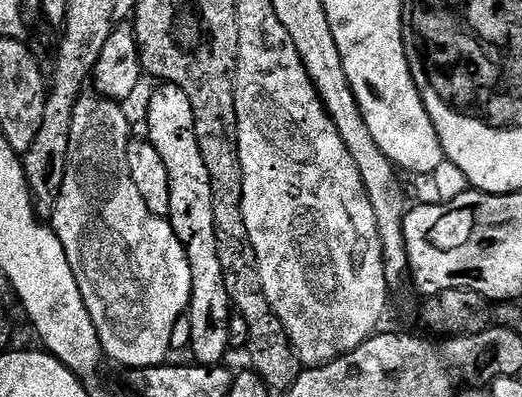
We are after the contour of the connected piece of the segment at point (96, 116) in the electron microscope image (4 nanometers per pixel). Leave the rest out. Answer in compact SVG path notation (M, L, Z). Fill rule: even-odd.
M84 93L73 108L65 184L61 188L61 196L57 200L55 213L51 215L49 222L54 229L55 235L61 240L61 248L65 248L65 256L73 268L73 276L77 280L79 291L85 300L85 308L89 308L89 316L93 316L93 324L97 328L97 336L103 345L104 355L110 361L112 358L113 361L120 362L121 365L127 366L126 368L131 370L144 370L150 366L162 366L168 361L167 354L172 353L170 340L173 335L173 326L180 317L188 313L191 304L193 272L189 272L189 256L185 252L181 240L177 240L170 221L161 216L153 216L153 212L149 212L145 200L141 200L141 196L137 193L137 188L133 184L133 176L129 176L129 144L133 140L133 134L131 134L131 122L127 119L126 112L119 107L122 105L102 93L90 93Z

